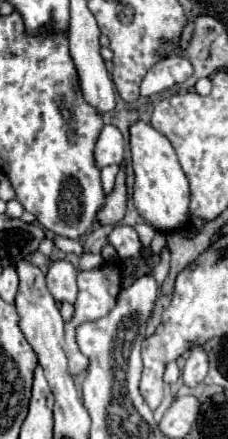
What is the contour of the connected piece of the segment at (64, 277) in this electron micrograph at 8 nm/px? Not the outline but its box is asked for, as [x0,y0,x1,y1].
[46,259,78,303]

